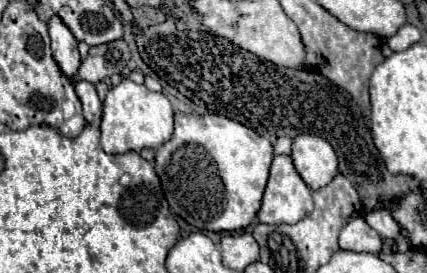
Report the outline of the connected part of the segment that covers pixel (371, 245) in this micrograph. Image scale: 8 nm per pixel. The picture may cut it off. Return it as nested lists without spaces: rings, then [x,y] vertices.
[[[353,218],[341,230],[339,246],[341,246],[341,250],[379,254],[383,248],[383,240],[363,218]]]

